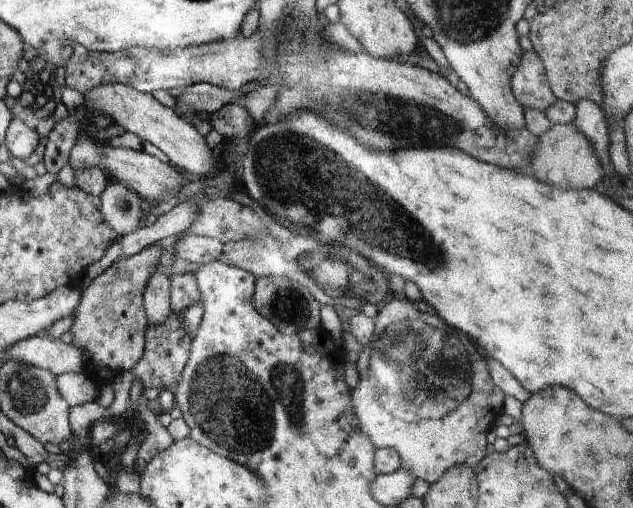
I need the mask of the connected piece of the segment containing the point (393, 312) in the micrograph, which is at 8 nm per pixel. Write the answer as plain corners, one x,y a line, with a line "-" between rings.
391,295
379,308
371,340
355,357
354,365
358,369
359,382
350,391
352,415
359,431
370,440
375,449
394,450
400,456
402,469
413,478
421,478
429,484
436,483
454,466
466,465
471,469
479,466
487,456
487,434
497,426
498,419
503,414
505,399
504,392
492,381
487,356
483,351
479,351
467,335
445,325
435,313
421,313
416,310
413,302

